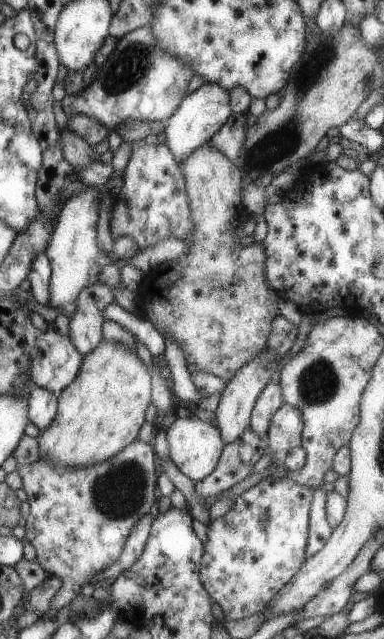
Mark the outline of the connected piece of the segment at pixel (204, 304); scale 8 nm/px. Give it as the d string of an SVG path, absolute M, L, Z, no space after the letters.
M209 142L195 148L179 163L185 177L186 194L194 219L194 232L187 240L186 253L158 264L142 276L137 290L140 319L150 321L161 335L171 336L181 348L186 368L191 372L207 372L227 381L243 364L253 360L265 348L271 333L271 325L279 315L275 303L269 299L269 283L265 277L265 249L260 243L241 247L239 240L232 238L234 229L228 227L235 217L242 221L247 214L241 201L241 170Z

